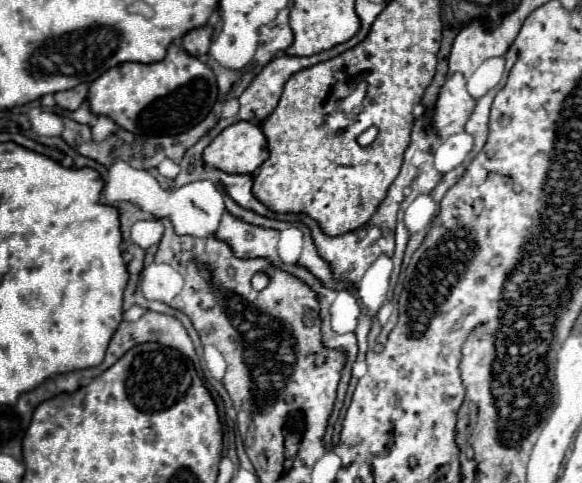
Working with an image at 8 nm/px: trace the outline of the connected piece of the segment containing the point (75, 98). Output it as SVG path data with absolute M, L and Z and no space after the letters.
M82 83L82 85L76 85L74 89L56 93L54 99L56 99L56 105L58 105L58 107L68 109L68 111L74 111L74 109L80 107L80 103L86 99L86 95L88 95L88 85Z

